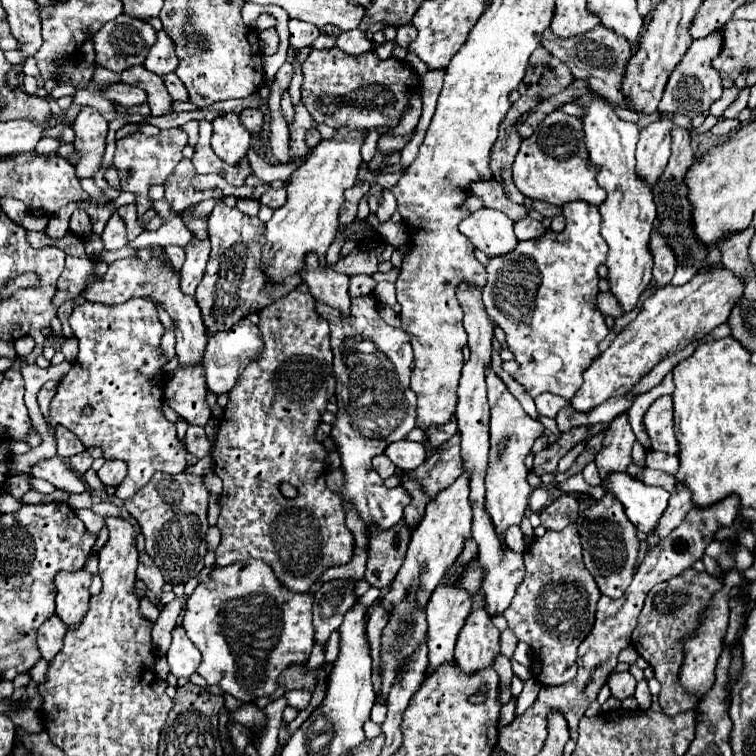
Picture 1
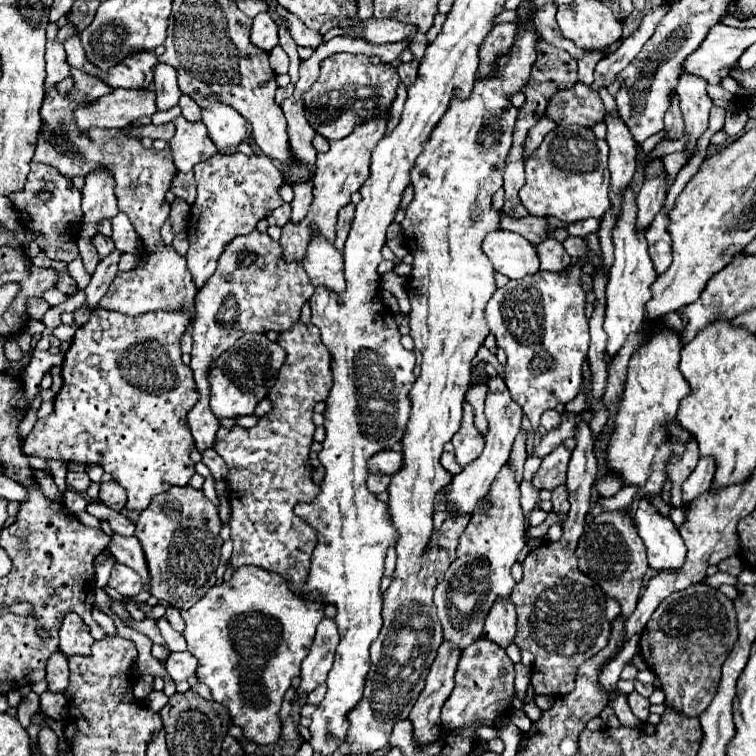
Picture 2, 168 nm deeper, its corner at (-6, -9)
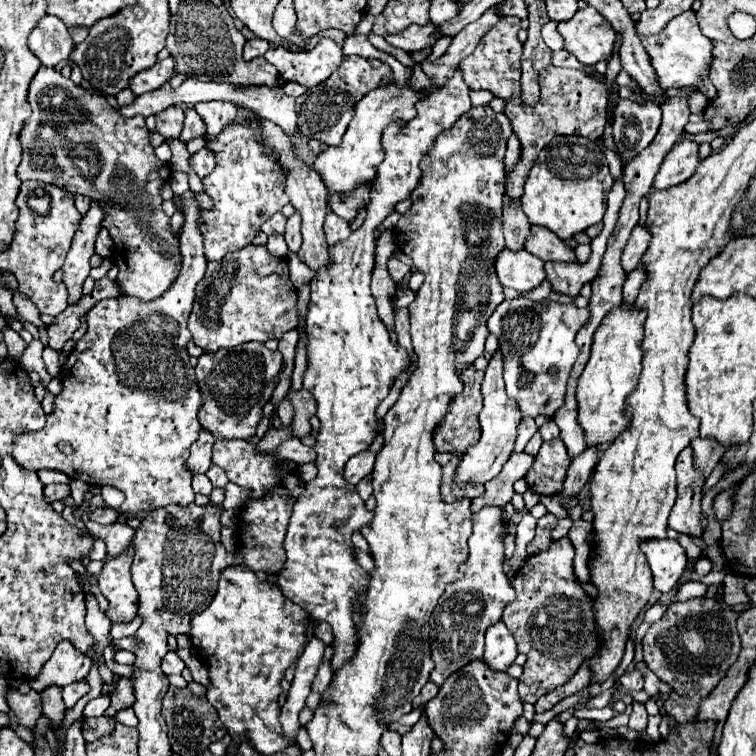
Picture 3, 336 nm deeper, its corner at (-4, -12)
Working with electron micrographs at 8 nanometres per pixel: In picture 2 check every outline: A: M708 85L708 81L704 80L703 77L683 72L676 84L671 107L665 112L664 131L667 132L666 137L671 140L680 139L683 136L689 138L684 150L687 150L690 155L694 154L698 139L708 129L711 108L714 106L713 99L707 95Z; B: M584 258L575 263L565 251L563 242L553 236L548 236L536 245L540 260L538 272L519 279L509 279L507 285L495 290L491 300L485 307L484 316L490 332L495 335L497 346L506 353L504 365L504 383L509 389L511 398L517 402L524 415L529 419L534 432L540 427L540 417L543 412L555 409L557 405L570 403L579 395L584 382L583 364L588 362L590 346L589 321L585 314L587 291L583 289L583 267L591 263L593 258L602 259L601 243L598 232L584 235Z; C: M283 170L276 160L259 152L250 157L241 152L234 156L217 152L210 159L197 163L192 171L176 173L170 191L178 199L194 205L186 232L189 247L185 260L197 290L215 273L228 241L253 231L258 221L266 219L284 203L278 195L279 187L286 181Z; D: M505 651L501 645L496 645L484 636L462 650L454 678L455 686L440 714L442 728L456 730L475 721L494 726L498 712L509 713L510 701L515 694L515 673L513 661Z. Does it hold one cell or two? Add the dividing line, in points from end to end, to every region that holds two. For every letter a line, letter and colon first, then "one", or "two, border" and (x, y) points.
A: two, border (675, 95), (683, 119), (684, 135)
B: two, border (571, 261), (556, 271), (540, 268)
C: two, border (193, 171), (196, 186), (194, 204)
D: one

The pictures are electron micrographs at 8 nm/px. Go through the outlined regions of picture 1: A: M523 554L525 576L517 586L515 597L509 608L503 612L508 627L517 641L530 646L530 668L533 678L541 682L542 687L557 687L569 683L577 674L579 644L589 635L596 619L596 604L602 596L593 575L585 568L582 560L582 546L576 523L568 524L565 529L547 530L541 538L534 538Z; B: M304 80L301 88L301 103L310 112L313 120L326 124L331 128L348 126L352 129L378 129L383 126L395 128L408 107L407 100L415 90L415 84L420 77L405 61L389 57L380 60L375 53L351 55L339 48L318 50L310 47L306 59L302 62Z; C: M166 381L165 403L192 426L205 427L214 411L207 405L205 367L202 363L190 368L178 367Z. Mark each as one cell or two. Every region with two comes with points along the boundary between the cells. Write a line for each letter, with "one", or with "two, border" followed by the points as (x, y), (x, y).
A: one
B: one
C: one

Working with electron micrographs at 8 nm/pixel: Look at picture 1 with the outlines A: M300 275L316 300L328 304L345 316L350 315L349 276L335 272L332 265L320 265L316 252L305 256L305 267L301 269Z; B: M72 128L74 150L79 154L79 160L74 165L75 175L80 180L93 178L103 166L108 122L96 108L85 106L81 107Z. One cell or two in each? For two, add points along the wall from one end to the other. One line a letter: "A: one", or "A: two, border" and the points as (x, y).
A: one
B: one

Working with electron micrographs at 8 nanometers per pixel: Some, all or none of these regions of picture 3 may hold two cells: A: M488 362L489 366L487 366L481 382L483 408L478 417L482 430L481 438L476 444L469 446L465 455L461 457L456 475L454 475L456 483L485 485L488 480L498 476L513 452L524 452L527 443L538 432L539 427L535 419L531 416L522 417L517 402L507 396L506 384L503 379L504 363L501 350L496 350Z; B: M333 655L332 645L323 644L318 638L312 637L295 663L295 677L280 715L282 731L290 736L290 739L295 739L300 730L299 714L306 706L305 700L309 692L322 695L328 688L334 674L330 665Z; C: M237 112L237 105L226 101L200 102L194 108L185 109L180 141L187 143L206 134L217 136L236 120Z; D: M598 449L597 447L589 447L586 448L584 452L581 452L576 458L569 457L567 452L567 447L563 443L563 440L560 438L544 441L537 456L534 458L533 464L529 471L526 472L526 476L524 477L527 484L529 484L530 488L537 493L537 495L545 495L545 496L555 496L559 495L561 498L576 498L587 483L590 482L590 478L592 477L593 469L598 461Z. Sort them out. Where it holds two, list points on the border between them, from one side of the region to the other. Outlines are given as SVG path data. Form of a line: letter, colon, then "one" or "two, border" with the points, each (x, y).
A: two, border (522, 417), (516, 427), (517, 435), (512, 448), (514, 451)
B: two, border (326, 645), (319, 666), (312, 679), (312, 690)
C: two, border (194, 108), (205, 125), (206, 133)
D: two, border (572, 459), (566, 469), (559, 495)

